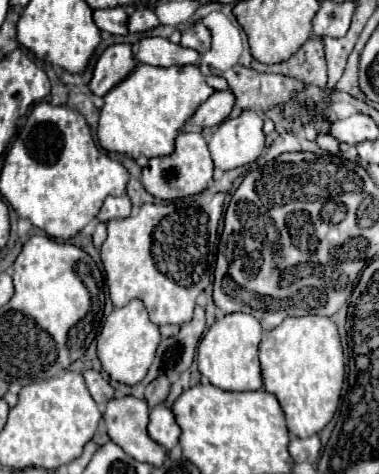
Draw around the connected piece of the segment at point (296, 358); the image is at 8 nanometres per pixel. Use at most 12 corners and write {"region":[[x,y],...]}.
{"region":[[328,316],[262,334],[264,390],[290,436],[332,420],[344,352]]}

